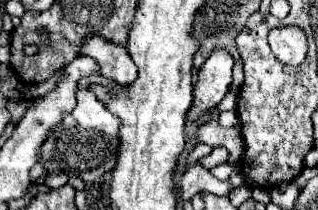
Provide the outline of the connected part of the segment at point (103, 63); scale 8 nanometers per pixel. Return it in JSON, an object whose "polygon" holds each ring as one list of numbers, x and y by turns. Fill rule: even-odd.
{"polygon":[[86,37,78,55,92,57,98,63,100,75,120,85,130,85,136,79,136,63,128,55,128,51,120,45,106,41,104,37]]}

